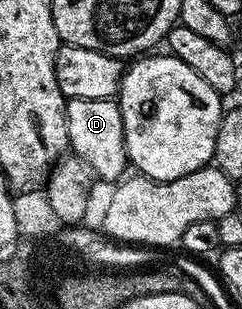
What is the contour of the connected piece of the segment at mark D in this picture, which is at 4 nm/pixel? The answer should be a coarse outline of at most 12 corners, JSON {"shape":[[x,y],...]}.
{"shape":[[70,99],[72,154],[98,180],[130,162],[113,99]]}

